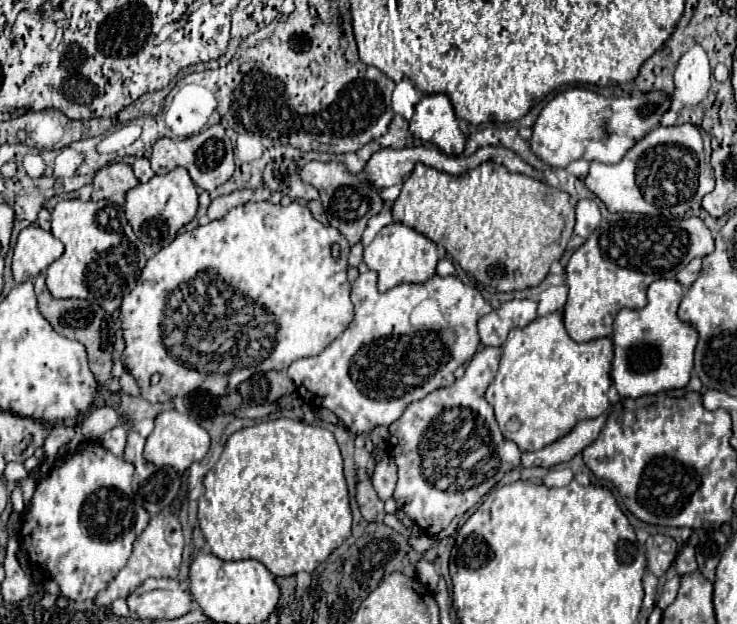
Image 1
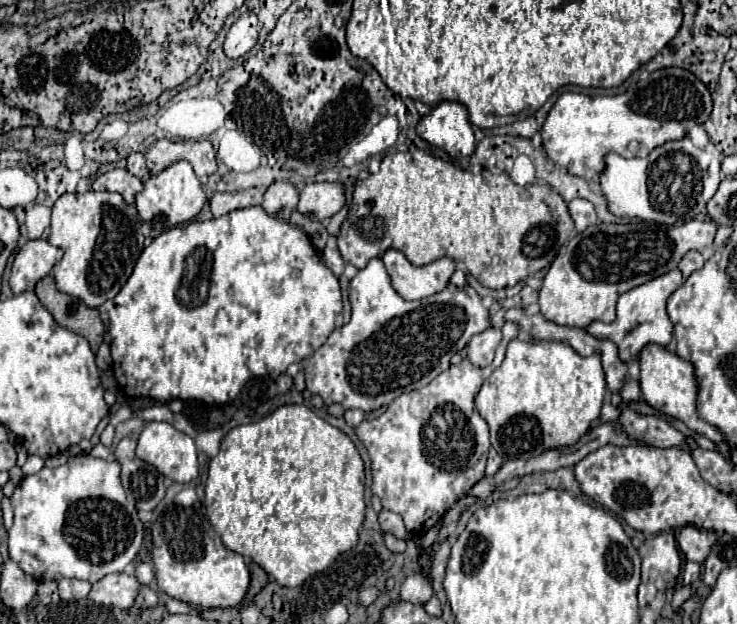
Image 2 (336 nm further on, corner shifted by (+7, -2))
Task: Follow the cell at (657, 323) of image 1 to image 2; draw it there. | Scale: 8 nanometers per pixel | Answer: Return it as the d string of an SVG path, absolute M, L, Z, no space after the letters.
M675 268L659 278L653 278L625 294L619 296L617 300L617 318L611 322L611 324L603 324L599 320L591 322L585 332L589 332L591 336L599 338L599 340L611 340L617 344L619 348L619 356L623 362L629 362L631 358L637 358L641 348L649 342L655 342L659 346L667 346L671 342L671 336L673 336L673 324L667 316L667 310L665 310L665 304L667 304L667 298L683 284L683 276L681 272Z

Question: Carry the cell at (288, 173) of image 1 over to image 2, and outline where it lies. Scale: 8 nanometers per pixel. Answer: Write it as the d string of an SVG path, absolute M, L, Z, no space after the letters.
M329 182L305 184L299 194L297 210L321 222L341 210L341 206L345 204L343 192L345 192L343 184L329 184Z

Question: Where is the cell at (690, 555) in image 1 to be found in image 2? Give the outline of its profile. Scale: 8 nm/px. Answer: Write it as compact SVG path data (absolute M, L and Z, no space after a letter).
M687 526L679 532L677 542L681 552L685 554L685 560L693 560L703 564L705 558L709 556L709 550L713 546L713 542L717 542L717 534L715 532L707 532L707 530L697 530L693 526Z

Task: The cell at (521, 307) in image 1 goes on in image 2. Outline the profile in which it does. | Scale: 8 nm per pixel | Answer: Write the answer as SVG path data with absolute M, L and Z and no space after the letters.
M487 328L487 330L475 334L469 340L469 344L467 344L467 358L471 360L473 366L485 368L485 366L489 366L493 362L499 342L501 342L501 330Z

